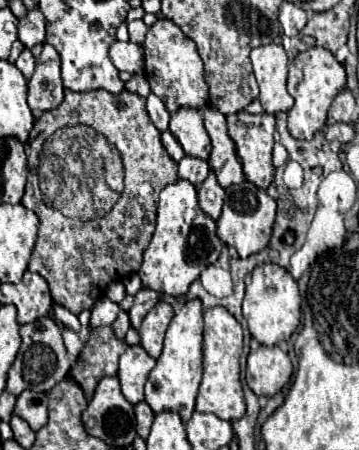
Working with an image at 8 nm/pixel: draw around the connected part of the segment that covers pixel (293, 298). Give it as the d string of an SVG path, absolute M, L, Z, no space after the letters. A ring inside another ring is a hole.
M274 263L258 265L250 279L246 281L246 297L244 297L244 319L252 337L264 347L276 347L282 341L288 341L290 335L300 325L300 291L294 277Z

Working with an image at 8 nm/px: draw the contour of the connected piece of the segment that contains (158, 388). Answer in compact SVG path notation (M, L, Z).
M188 301L176 311L168 325L162 355L156 367L148 375L146 383L146 403L154 413L174 411L186 423L194 413L194 403L198 395L198 385L202 379L202 305L200 301Z

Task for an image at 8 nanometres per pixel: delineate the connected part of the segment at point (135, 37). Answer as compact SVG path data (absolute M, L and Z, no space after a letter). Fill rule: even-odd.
M136 19L136 21L130 21L128 23L128 31L130 31L130 41L132 43L144 43L144 37L146 37L148 27L144 25L142 19Z

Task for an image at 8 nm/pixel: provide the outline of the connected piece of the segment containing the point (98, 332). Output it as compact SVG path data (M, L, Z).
M110 327L94 329L86 341L84 353L80 353L76 365L70 369L70 377L82 387L90 401L94 389L102 377L114 377L118 371L118 359L126 351L126 343L116 339Z

